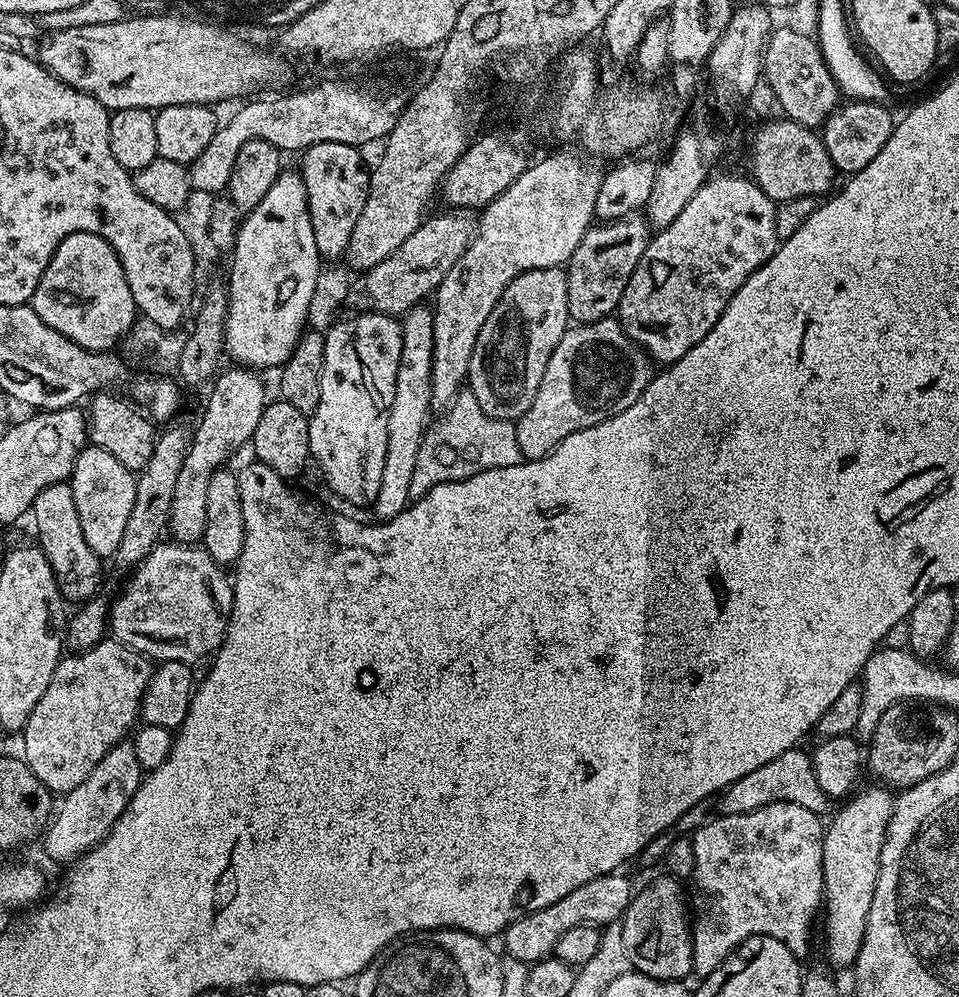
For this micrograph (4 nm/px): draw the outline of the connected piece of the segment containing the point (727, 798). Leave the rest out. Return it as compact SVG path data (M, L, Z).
M799 747L786 750L786 754L778 754L778 758L766 762L766 766L758 766L758 770L746 774L746 778L738 778L738 782L719 793L719 811L726 816L746 814L750 810L758 810L758 806L770 806L774 802L794 802L798 806L806 806L806 810L811 812L827 813L830 798L822 790L822 786L818 786L818 778L814 778L811 755L807 751L800 751Z

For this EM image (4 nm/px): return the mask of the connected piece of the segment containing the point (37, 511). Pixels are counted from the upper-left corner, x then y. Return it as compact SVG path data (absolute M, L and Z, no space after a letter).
M65 482L46 486L38 498L34 498L30 517L36 523L36 532L40 535L38 547L44 551L54 570L54 582L65 601L80 600L87 602L97 595L100 588L101 557L90 550L86 537L82 534L82 522L78 522L78 506L74 506L74 494L71 483Z

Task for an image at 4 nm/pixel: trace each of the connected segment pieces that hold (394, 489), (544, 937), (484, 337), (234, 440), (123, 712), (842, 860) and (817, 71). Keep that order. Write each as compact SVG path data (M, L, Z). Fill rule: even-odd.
M417 306L402 320L402 358L398 362L398 378L394 386L394 402L386 422L386 463L382 465L382 483L378 498L370 505L376 511L375 519L383 522L402 514L410 501L410 477L414 474L414 462L418 462L418 450L430 423L430 374L432 373L432 347L434 326L432 312Z
M619 871L607 872L605 876L594 878L590 882L582 882L578 890L570 890L566 898L558 898L558 902L550 902L550 906L542 906L542 910L527 912L522 918L508 925L502 933L503 951L507 955L518 958L529 966L551 957L556 950L556 940L566 934L566 930L574 930L574 926L594 924L605 926L612 921L619 921L627 910L628 903L634 900L634 888Z
M563 267L535 268L518 274L518 278L506 286L494 310L490 310L490 318L486 318L482 330L478 330L478 342L470 358L466 381L474 398L478 398L478 406L482 406L486 415L515 422L522 414L526 414L526 410L530 410L530 402L534 402L534 394L538 394L538 382L542 382L542 374L546 374L546 362L550 362L554 346L558 346L569 327L568 273Z
M243 366L231 367L228 369L225 367L215 377L214 383L211 385L211 388L213 387L212 393L209 394L208 401L204 404L204 413L200 416L200 425L197 426L196 432L194 428L188 453L182 462L182 470L178 470L178 482L174 482L174 502L170 506L168 532L171 539L178 544L196 546L203 541L204 531L206 530L206 494L210 487L210 474L214 474L219 468L225 467L229 463L228 459L243 444L245 447L251 441L254 429L258 427L258 418L262 418L266 397L264 397L264 384L260 381L261 373Z
M105 638L85 652L68 654L61 659L54 670L54 678L50 678L50 686L46 686L46 694L42 694L42 698L38 698L38 706L30 710L30 718L22 733L22 759L49 792L63 794L86 782L90 770L106 758L115 744L127 737L124 735L140 720L140 703L153 671L154 664L149 657L127 648L115 638Z
M875 786L876 788L868 788L865 792L857 791L851 798L845 799L844 804L836 813L831 813L832 821L827 821L824 829L824 841L822 842L822 874L824 875L824 903L822 905L822 924L824 920L824 948L828 951L828 960L836 968L851 969L856 963L858 954L862 950L862 942L866 934L866 926L868 925L868 915L870 914L870 902L874 902L874 890L878 886L878 874L880 873L880 859L882 858L882 846L884 840L888 837L888 823L892 821L892 805L894 796L887 787Z
M780 28L769 36L764 47L764 68L762 80L772 91L774 99L787 119L798 122L813 130L819 129L828 121L835 108L841 103L842 93L836 84L817 41L799 32L796 28Z

